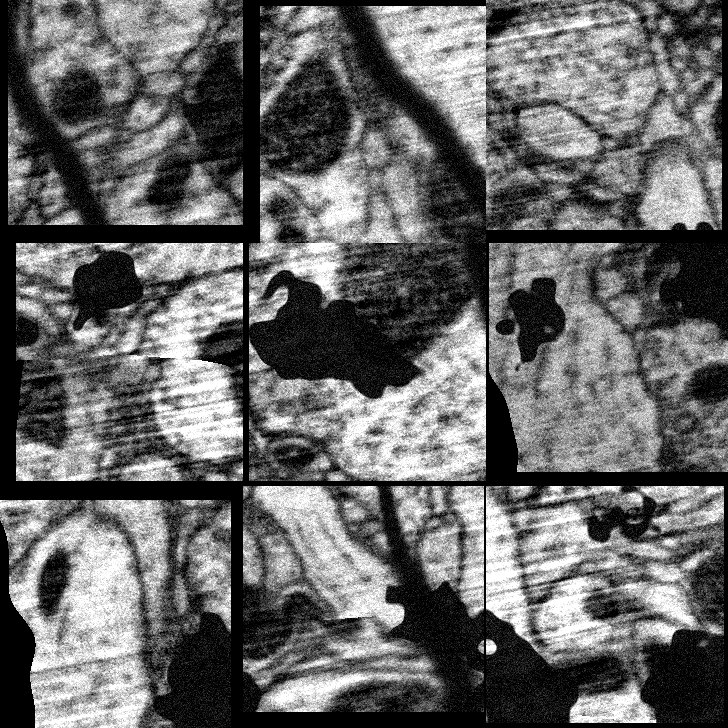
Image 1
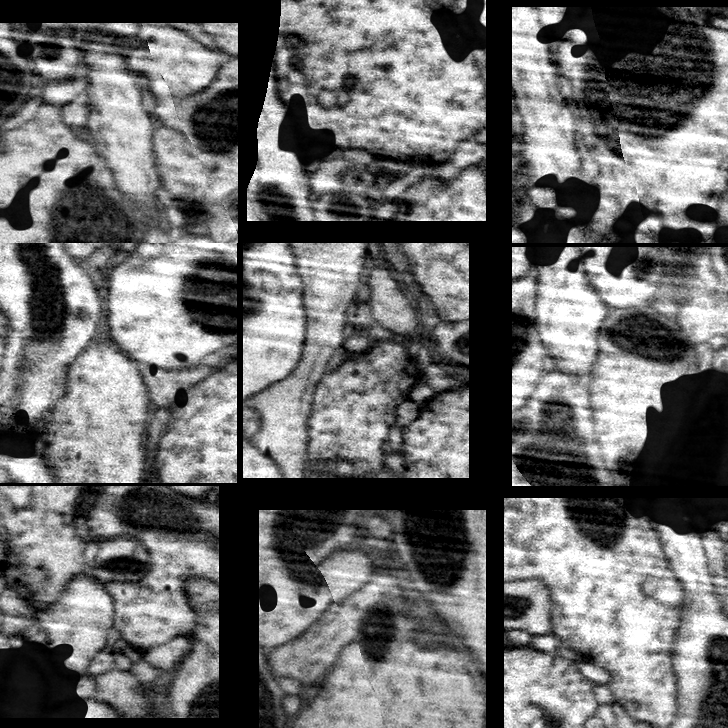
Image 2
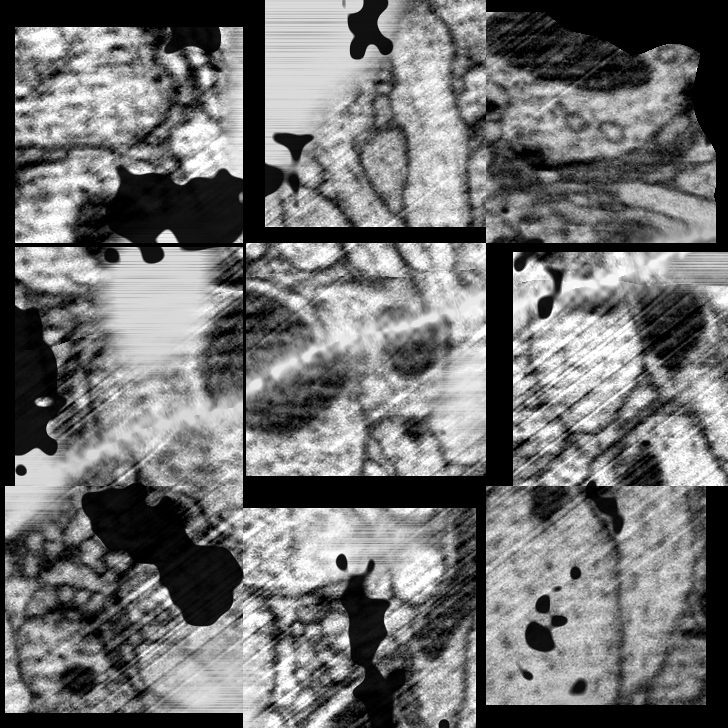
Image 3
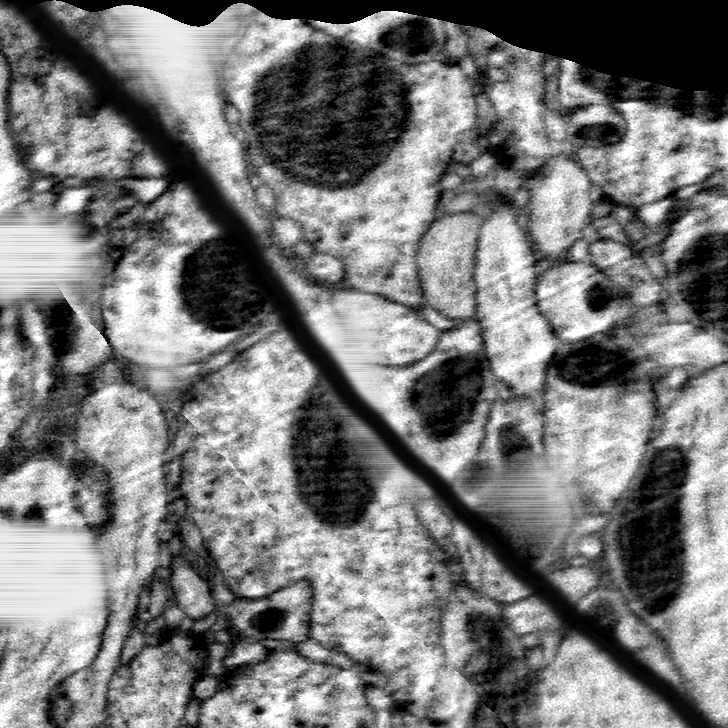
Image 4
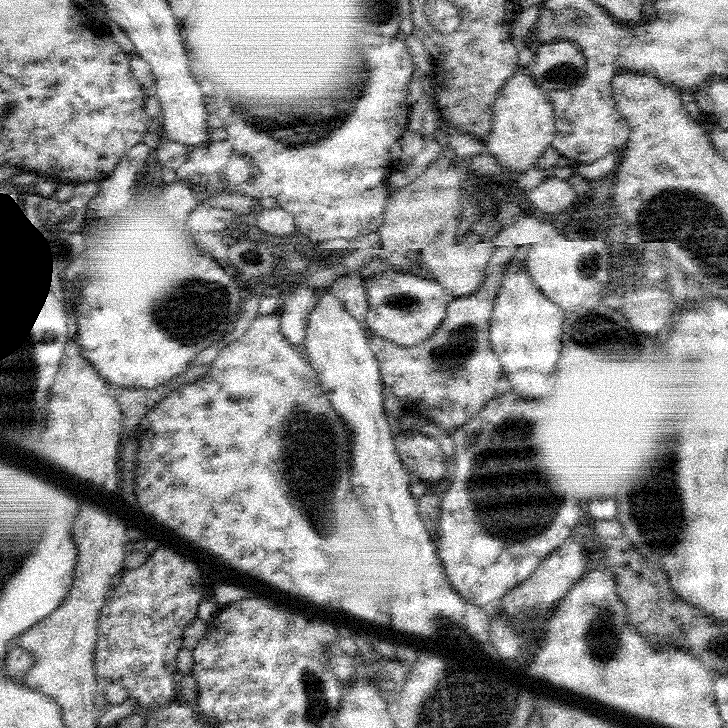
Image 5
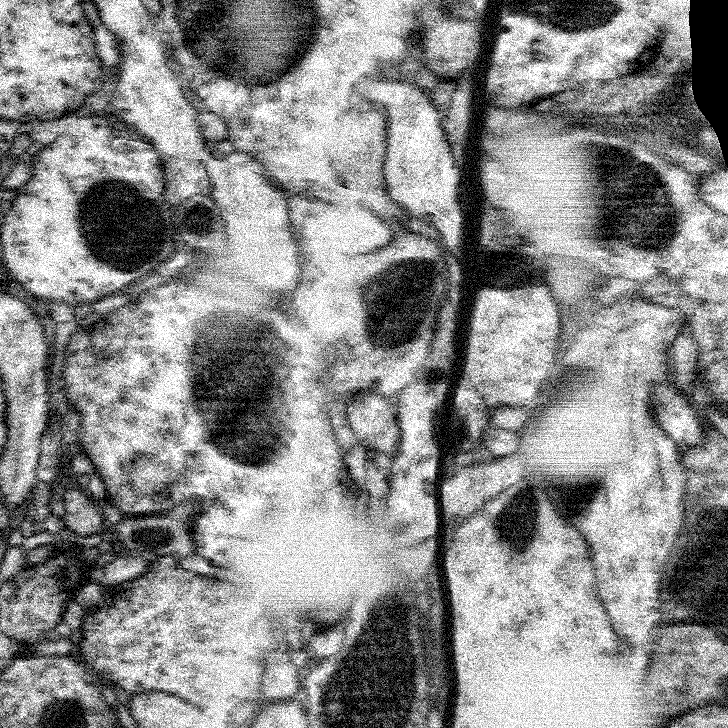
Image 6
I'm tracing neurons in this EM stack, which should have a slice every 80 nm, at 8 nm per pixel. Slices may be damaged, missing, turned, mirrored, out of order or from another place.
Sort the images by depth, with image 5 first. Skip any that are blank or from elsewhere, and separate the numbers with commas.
5, 2, 4, 6, 1, 3

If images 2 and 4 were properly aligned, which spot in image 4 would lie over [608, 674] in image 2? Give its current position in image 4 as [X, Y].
[379, 675]

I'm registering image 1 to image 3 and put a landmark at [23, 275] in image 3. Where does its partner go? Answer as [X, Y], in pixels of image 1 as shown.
[181, 441]

